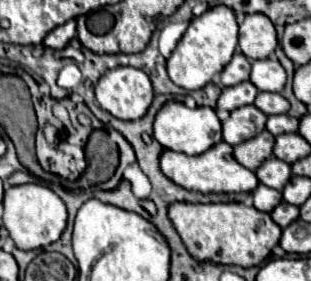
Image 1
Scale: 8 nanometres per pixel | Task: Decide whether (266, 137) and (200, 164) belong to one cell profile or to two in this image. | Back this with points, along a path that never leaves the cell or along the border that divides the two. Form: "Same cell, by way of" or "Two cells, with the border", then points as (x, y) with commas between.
Two cells, with the border (233, 146), (233, 157), (235, 157), (235, 159), (241, 165), (243, 165), (243, 167), (246, 167), (247, 169), (250, 169), (251, 171), (255, 172)

